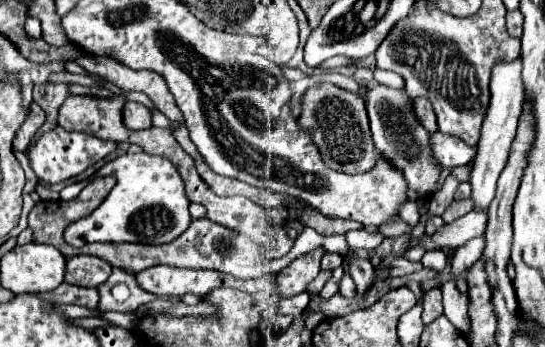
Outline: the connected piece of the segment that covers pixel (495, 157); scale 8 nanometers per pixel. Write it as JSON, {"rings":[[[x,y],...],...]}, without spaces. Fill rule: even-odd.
{"rings":[[[515,58],[513,62],[505,62],[505,60],[495,62],[493,72],[491,72],[491,82],[489,82],[491,100],[489,100],[489,108],[487,108],[483,128],[481,128],[479,154],[473,162],[473,172],[471,172],[471,188],[473,188],[475,208],[487,208],[491,204],[491,200],[495,196],[499,174],[507,164],[511,142],[515,140],[515,130],[517,130],[517,122],[521,116],[521,106],[523,106],[523,98],[525,98],[521,68],[523,68],[521,58]]]}

